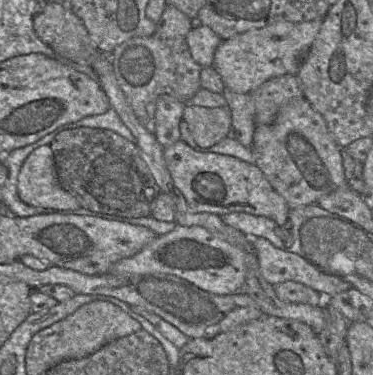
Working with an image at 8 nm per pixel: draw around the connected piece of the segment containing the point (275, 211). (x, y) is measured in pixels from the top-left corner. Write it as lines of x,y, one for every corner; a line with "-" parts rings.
182,140
164,148
164,160
175,186
192,211
220,216
244,212
268,217
279,226
285,226
288,222
290,208
285,199
271,186
255,164
229,155
199,152

